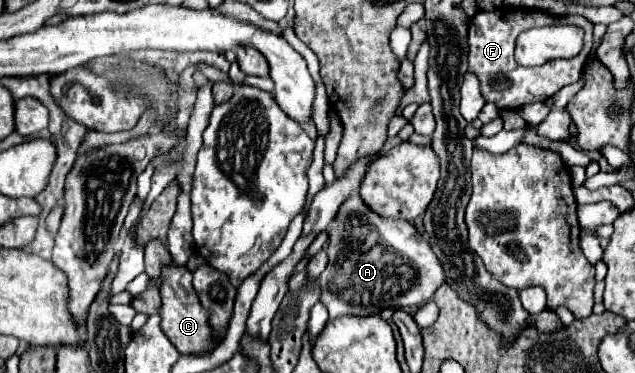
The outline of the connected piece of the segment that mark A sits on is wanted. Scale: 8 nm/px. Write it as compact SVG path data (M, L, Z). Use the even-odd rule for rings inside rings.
M359 194L349 196L333 222L327 228L329 232L329 264L325 272L319 276L319 284L323 288L321 302L329 310L329 318L337 318L343 314L355 314L355 316L367 316L367 314L379 314L385 308L391 306L421 306L429 302L435 294L435 290L445 282L445 270L441 268L441 262L437 260L437 254L429 248L429 242L423 238L423 234L417 234L417 228L407 220L397 218L381 218L379 214L365 208L363 200L359 200Z

